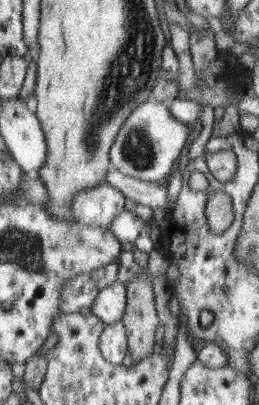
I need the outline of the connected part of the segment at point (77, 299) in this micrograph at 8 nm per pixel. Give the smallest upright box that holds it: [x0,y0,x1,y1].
[59,257,118,313]

